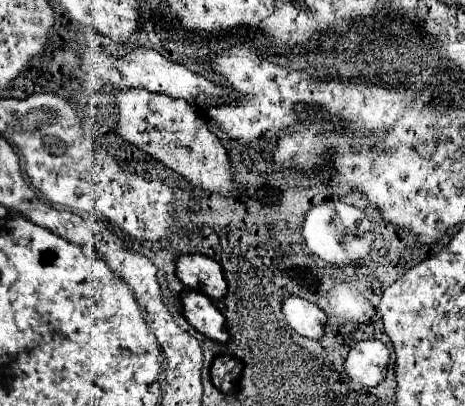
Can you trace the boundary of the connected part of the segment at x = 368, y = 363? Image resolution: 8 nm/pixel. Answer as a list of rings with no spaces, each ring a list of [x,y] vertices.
[[[381,340],[357,342],[345,360],[347,374],[361,386],[373,388],[385,380],[389,350]]]

